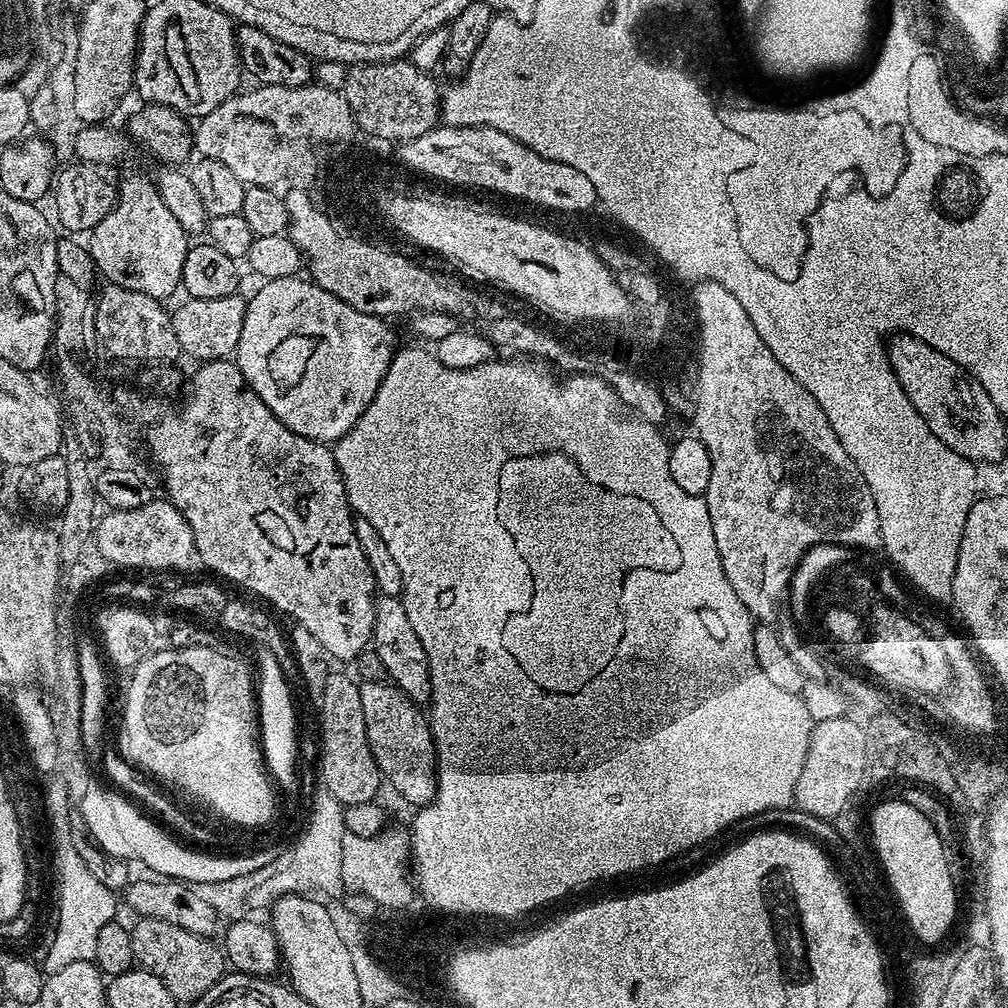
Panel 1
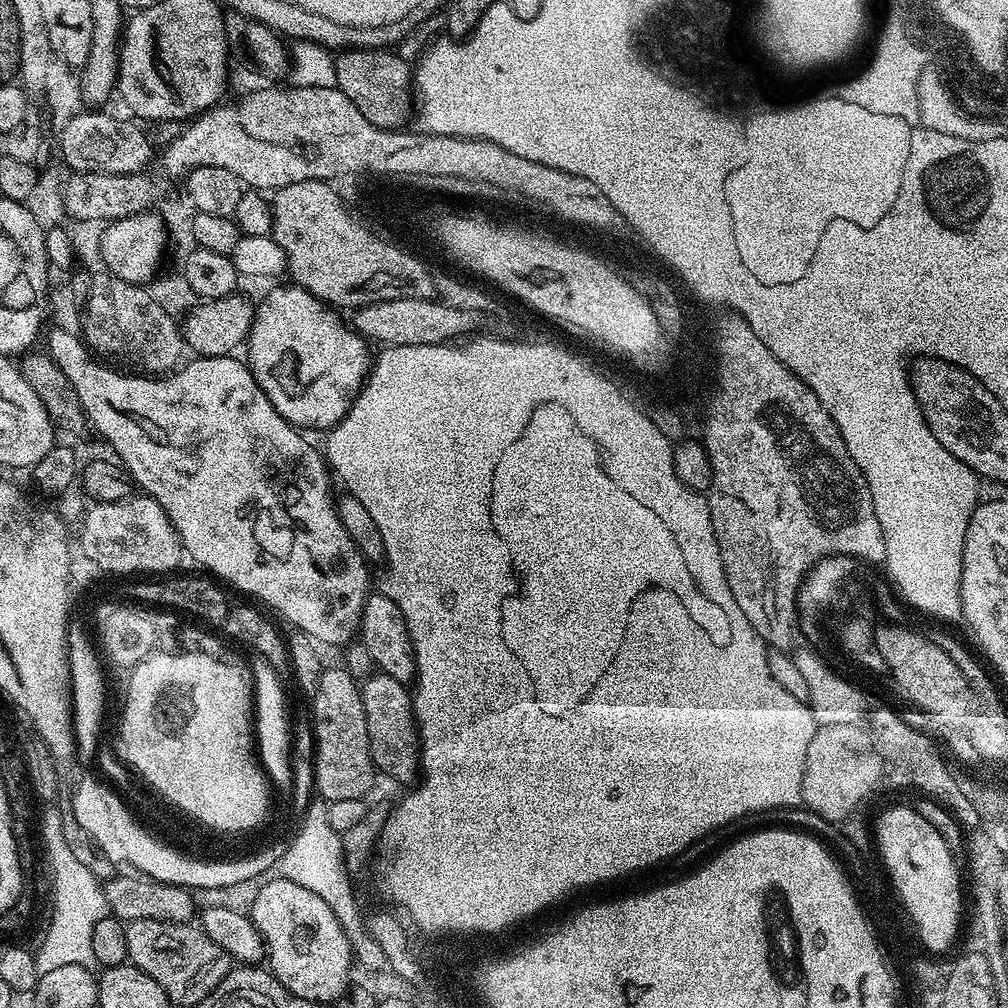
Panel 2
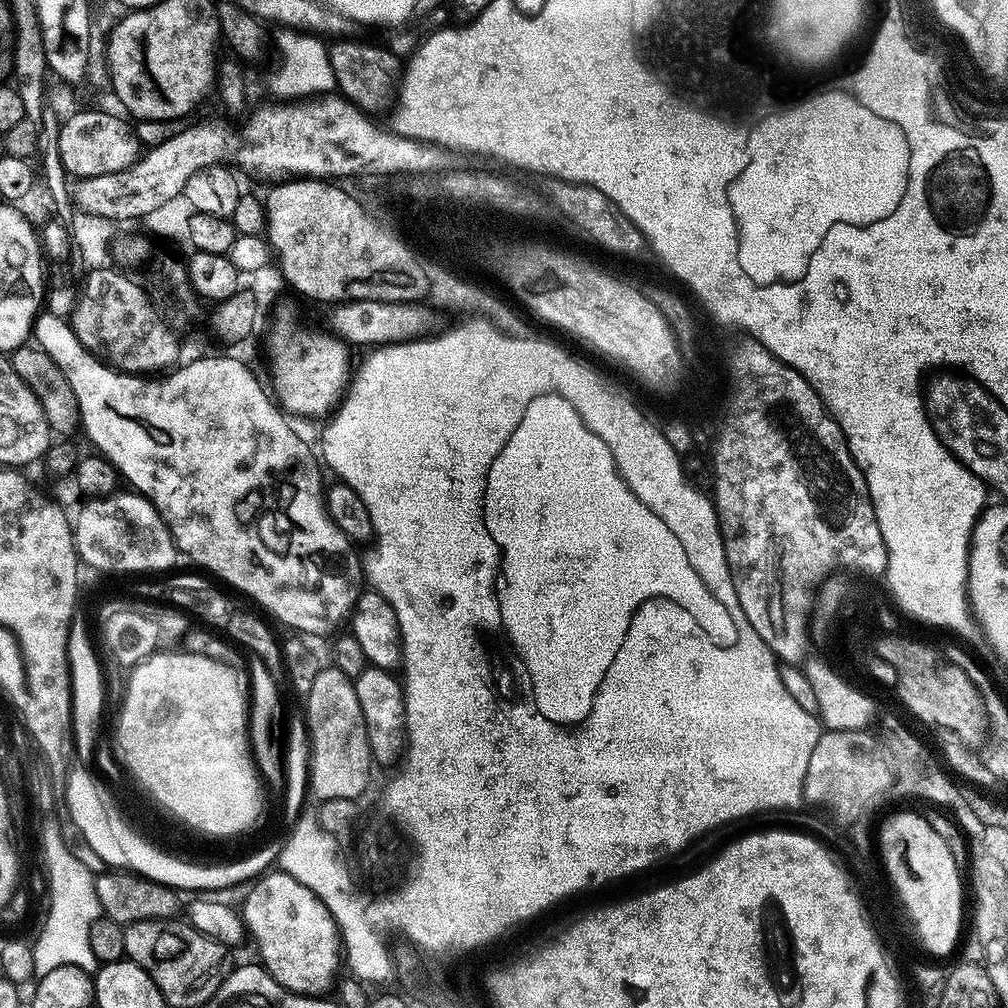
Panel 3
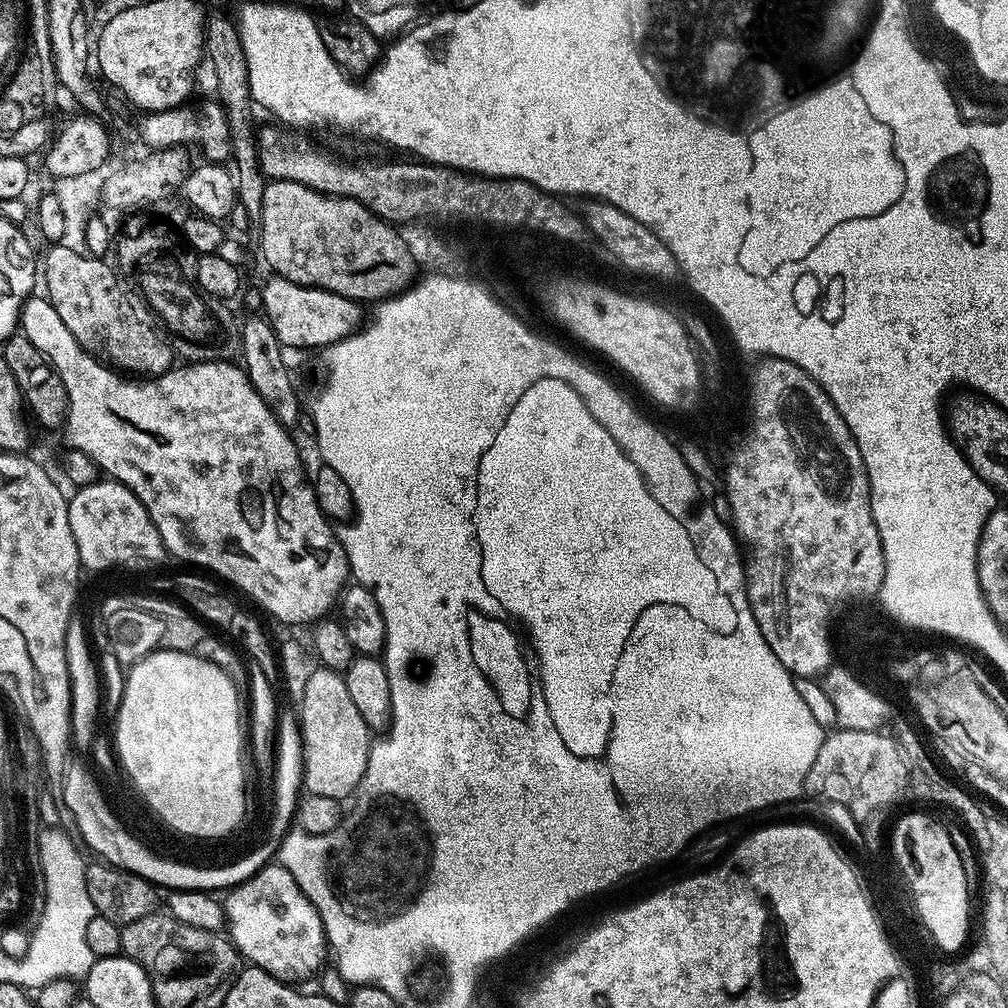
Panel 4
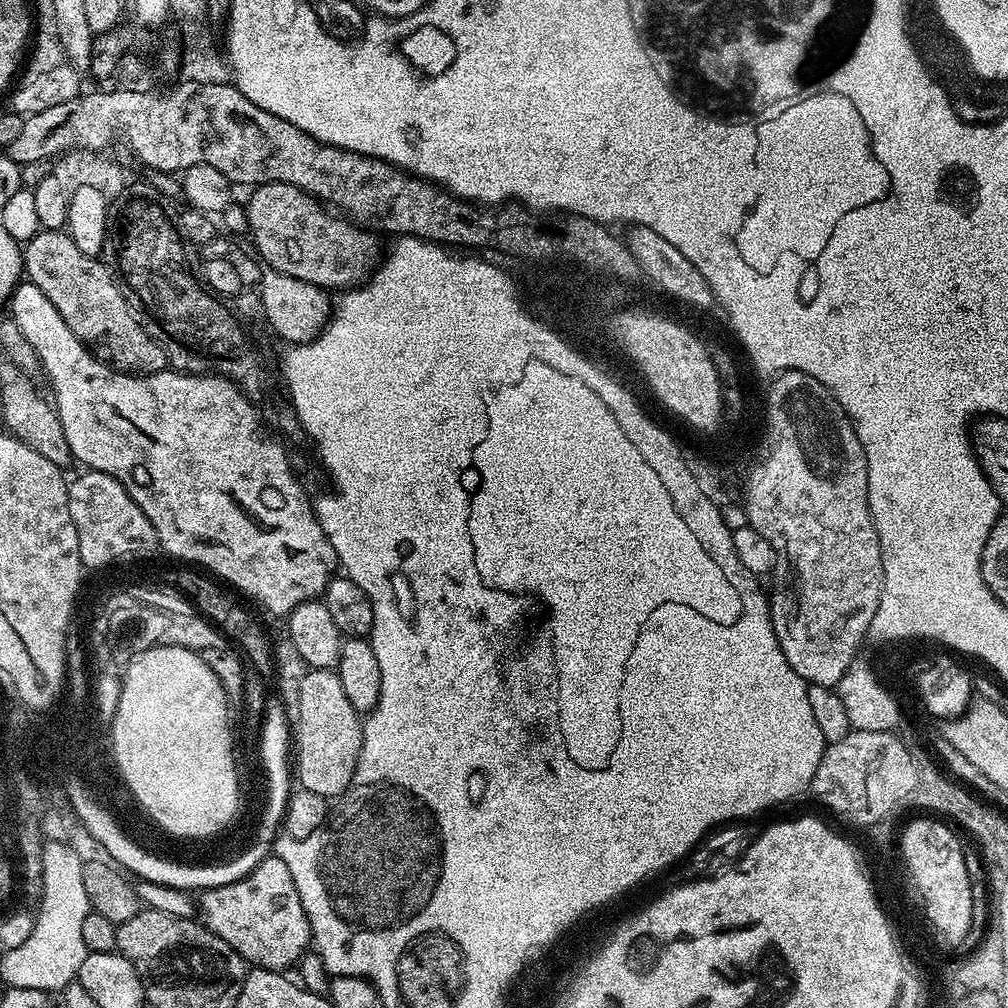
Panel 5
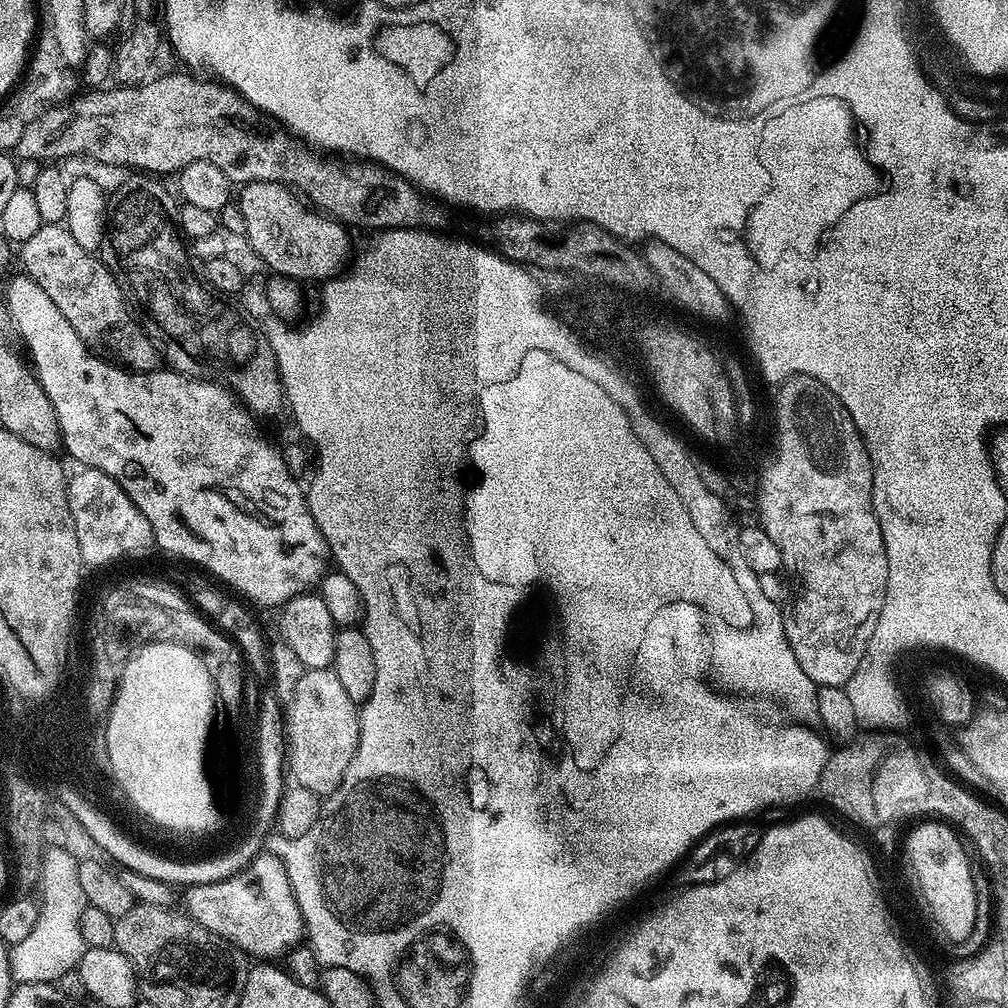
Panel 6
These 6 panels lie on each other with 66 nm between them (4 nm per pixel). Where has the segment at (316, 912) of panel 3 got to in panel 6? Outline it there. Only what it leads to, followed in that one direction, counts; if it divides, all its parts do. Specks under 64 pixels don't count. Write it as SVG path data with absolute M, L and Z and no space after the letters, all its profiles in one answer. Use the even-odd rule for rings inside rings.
M265 850L232 876L205 884L189 884L183 892L184 905L182 908L191 920L198 922L198 926L206 926L206 930L226 938L226 942L237 944L242 951L248 953L249 957L283 957L288 949L297 947L305 939L304 919L296 901L296 895L292 893L286 866L276 856L272 856Z

